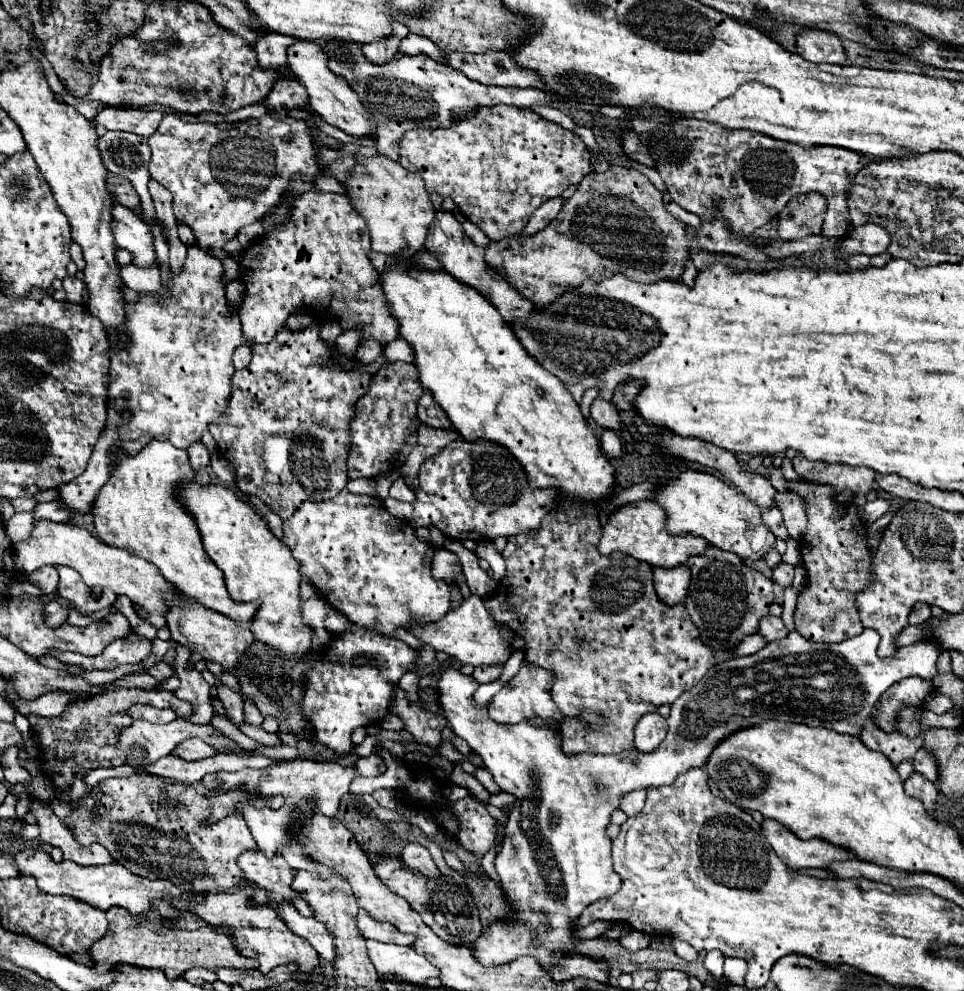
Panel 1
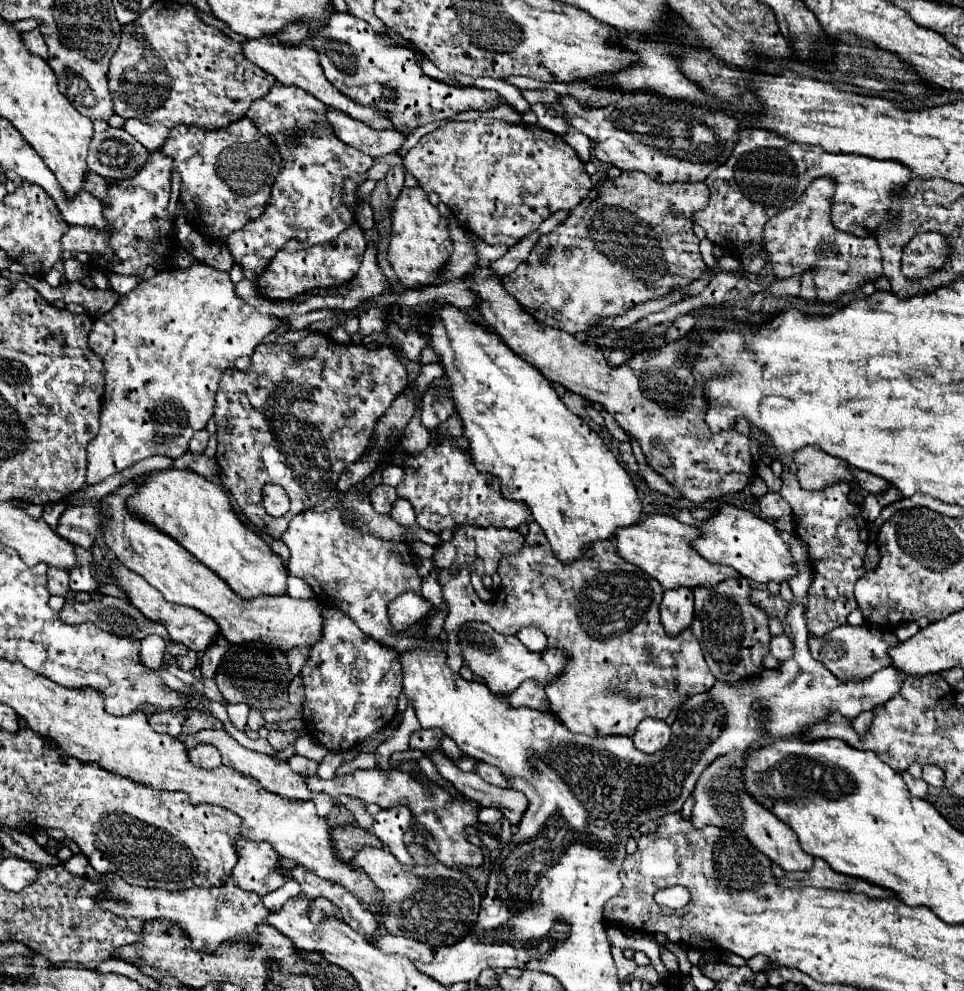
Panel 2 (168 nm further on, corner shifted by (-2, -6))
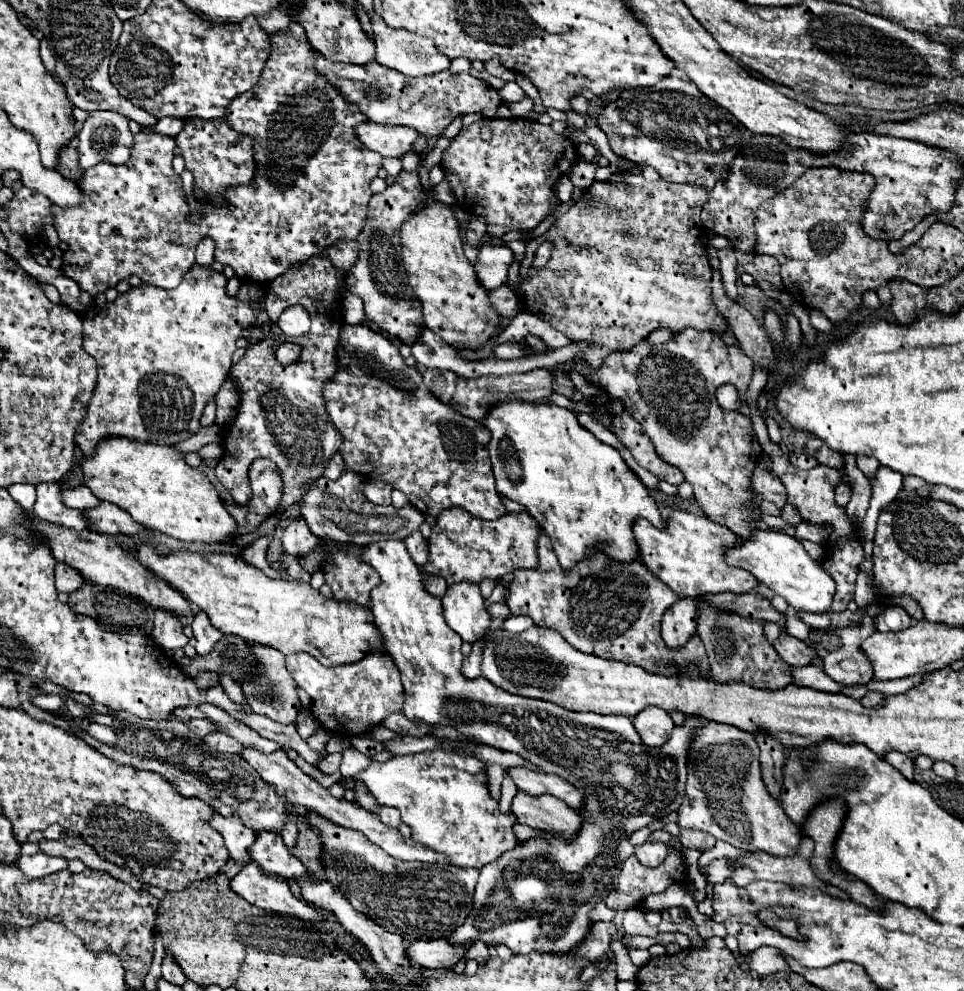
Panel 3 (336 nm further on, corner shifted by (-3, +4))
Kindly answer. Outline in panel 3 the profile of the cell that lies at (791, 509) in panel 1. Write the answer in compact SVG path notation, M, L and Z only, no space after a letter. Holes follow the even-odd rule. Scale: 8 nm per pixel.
M758 464L754 468L754 478L752 478L752 490L764 500L774 502L778 508L786 506L786 488L780 482L780 478L766 466Z

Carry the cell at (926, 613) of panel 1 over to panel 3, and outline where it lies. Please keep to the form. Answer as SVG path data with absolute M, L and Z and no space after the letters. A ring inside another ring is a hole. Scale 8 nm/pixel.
M888 606L884 608L884 612L876 618L876 628L880 632L892 632L892 630L904 630L908 626L912 626L914 620L906 614L904 608L900 606Z

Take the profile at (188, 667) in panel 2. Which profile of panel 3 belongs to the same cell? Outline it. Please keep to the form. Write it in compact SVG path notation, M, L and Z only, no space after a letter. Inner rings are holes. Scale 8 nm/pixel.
M156 610L154 628L152 628L150 638L154 638L154 642L162 646L164 650L182 648L188 644L188 638L182 632L180 620L174 618L172 614L166 614L166 610Z

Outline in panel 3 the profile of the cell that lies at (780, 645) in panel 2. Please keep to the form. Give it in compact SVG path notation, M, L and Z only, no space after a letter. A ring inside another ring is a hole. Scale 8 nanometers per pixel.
M786 632L780 634L780 638L774 642L774 648L780 654L780 658L790 666L808 666L814 660L814 650L806 642Z

